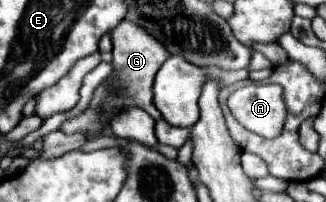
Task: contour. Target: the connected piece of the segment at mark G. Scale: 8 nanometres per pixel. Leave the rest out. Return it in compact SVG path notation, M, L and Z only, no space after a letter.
M120 22L112 32L112 74L104 80L110 84L100 84L94 94L90 104L86 106L86 110L82 110L78 116L68 118L60 130L64 134L84 134L86 138L98 138L102 134L102 116L112 116L118 114L126 108L142 108L146 110L154 120L160 120L160 112L152 102L152 84L154 84L154 76L160 70L160 66L166 62L166 58L170 56L170 52L166 52L166 48L162 44L158 44L158 40L154 40L148 32L142 32L142 28L136 28L136 24L130 22Z

